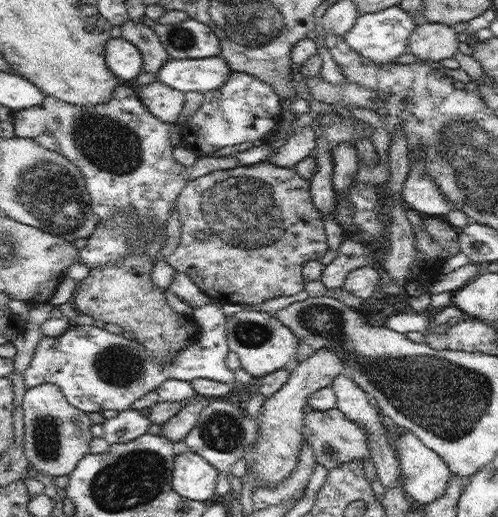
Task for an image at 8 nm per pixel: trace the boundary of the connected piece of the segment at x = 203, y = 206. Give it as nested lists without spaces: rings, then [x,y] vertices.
[[[268,160],[256,163],[255,165],[251,164],[250,166],[238,165],[236,168],[215,170],[200,178],[188,180],[177,196],[175,206],[182,224],[180,243],[176,246],[174,252],[167,257],[166,262],[177,272],[188,274],[194,285],[218,305],[258,305],[266,302],[266,300],[272,300],[272,298],[280,298],[280,296],[299,295],[302,291],[305,291],[306,284],[304,275],[301,274],[302,266],[306,265],[309,261],[320,261],[329,250],[324,220],[321,217],[322,214],[319,208],[316,208],[316,205],[313,203],[310,181],[300,177],[294,168],[276,166]]]

